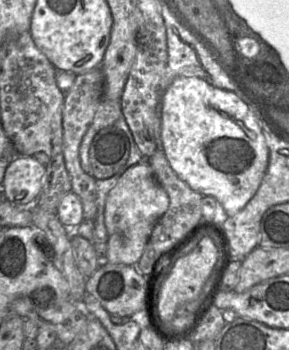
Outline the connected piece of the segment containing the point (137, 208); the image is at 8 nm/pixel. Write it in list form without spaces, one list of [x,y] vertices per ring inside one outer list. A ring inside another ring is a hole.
[[[145,159],[127,169],[106,199],[104,214],[108,232],[106,264],[136,265],[155,224],[167,211],[168,206],[168,194],[157,182]]]

